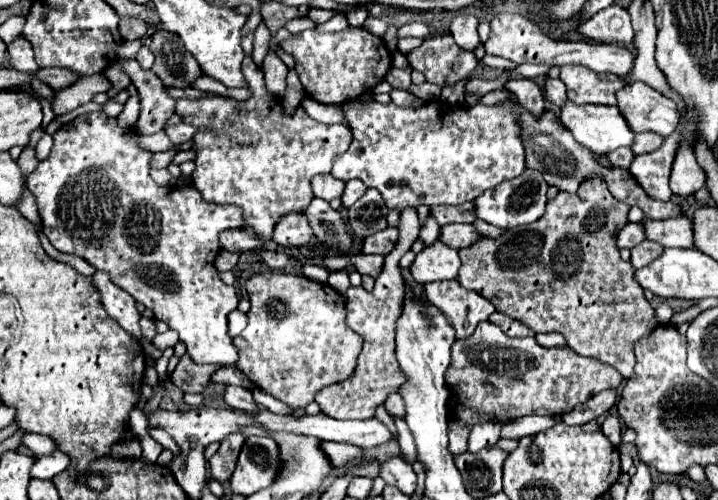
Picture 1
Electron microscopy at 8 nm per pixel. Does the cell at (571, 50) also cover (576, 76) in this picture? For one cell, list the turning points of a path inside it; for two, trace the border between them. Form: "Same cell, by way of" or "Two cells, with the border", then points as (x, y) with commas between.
Two cells, with the border (561, 68), (563, 65), (582, 65), (587, 69), (591, 69), (591, 71), (596, 71), (597, 73), (612, 73), (620, 76)

